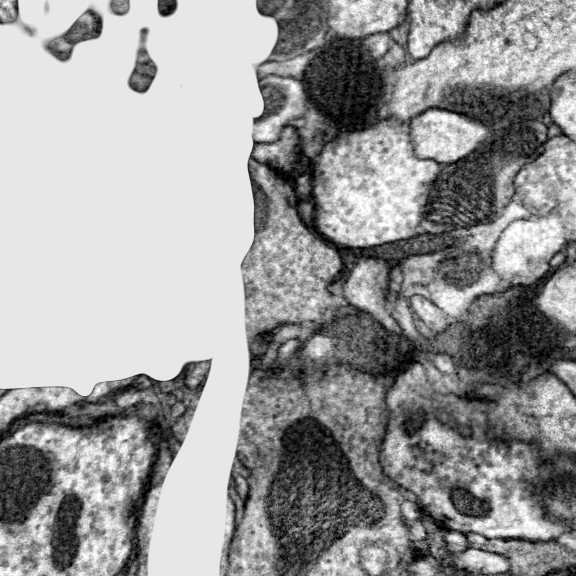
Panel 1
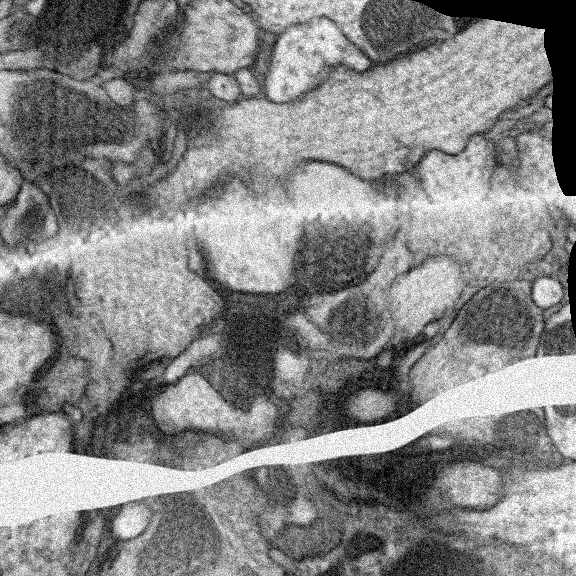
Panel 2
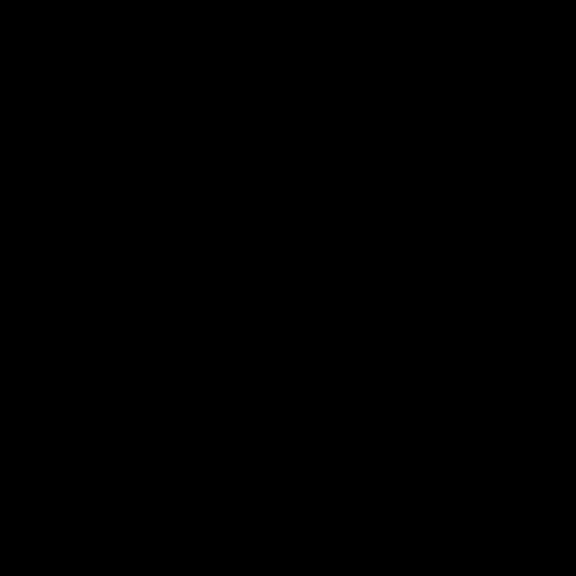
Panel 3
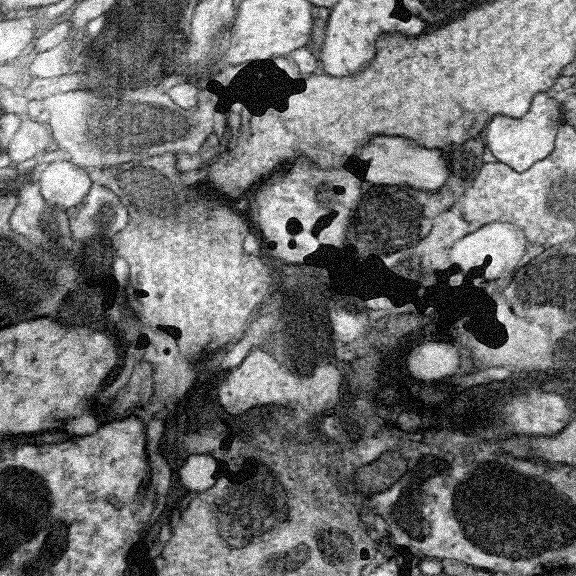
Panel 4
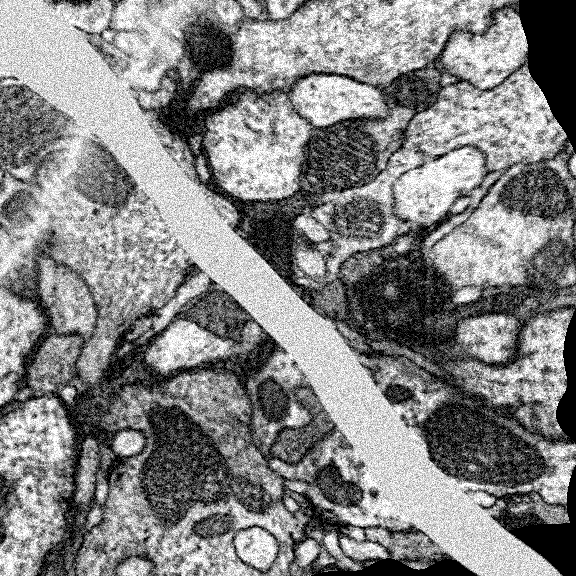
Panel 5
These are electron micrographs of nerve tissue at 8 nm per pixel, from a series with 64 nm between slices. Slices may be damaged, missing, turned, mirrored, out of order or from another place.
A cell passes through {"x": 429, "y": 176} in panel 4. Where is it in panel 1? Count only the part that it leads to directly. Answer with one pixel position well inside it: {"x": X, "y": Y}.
{"x": 445, "y": 137}

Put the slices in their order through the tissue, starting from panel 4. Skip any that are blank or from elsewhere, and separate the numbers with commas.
4, 2, 5, 1

